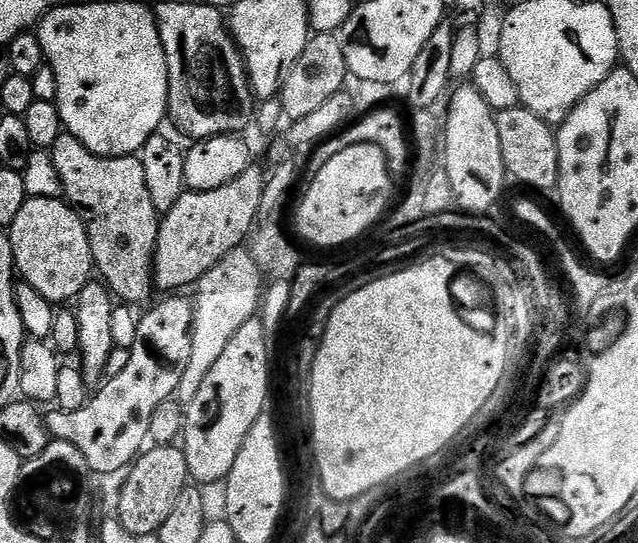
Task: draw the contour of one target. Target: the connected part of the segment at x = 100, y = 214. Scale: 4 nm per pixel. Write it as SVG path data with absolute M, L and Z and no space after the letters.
M69 134L59 137L52 155L65 199L73 205L86 225L90 259L97 275L99 272L103 276L99 277L119 301L130 306L145 305L150 291L156 288L153 277L154 251L160 214L152 206L141 159L137 155L97 156Z

